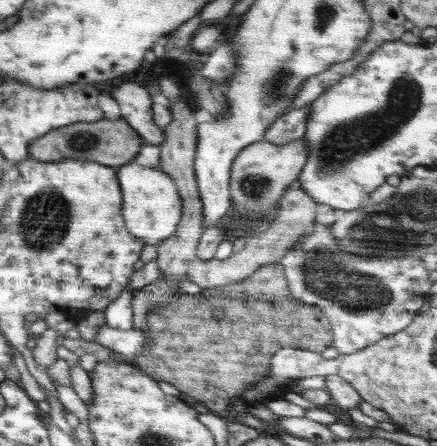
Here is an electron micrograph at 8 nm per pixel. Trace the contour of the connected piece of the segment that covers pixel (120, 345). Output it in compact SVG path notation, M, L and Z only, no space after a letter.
M104 324L98 328L95 342L118 352L126 362L134 363L134 357L146 349L146 328L122 330Z

